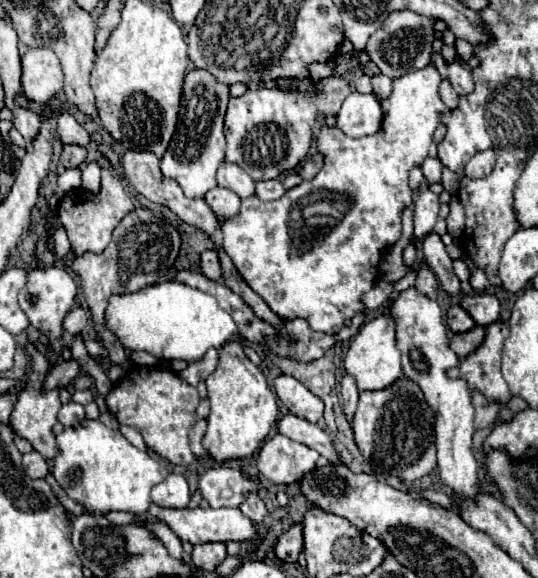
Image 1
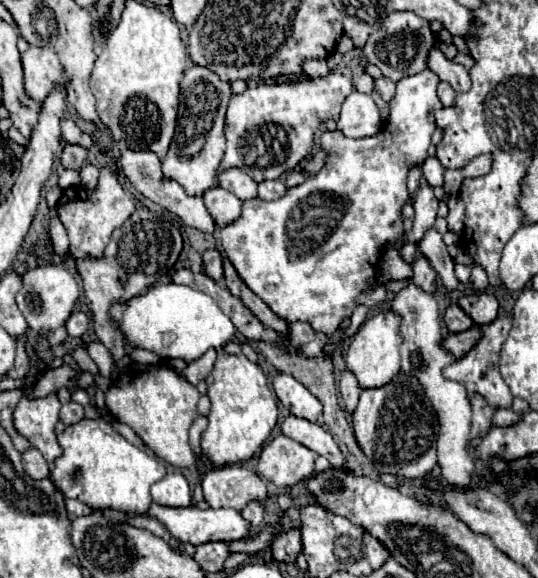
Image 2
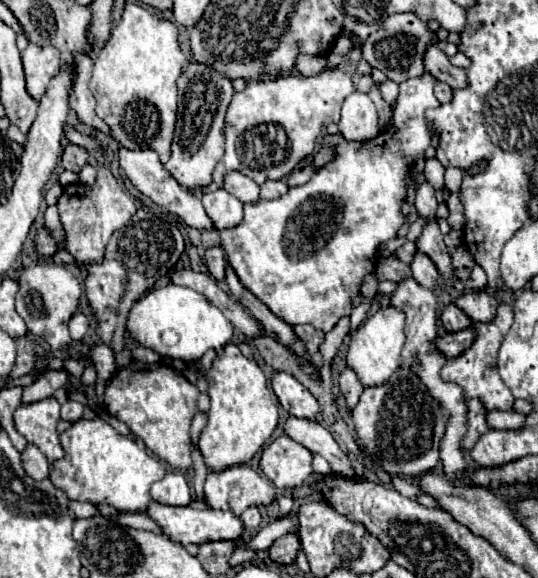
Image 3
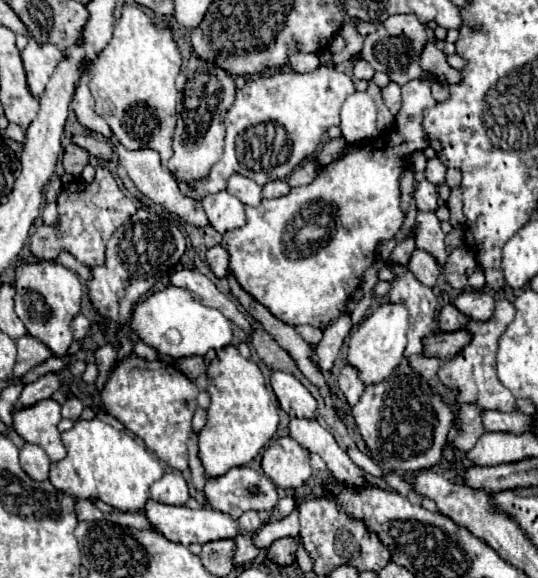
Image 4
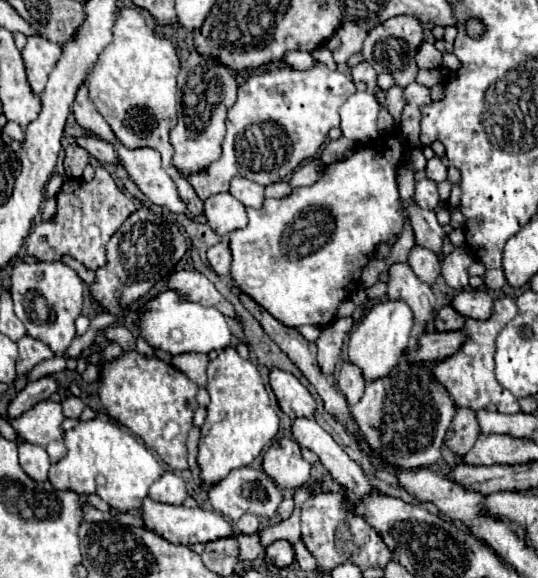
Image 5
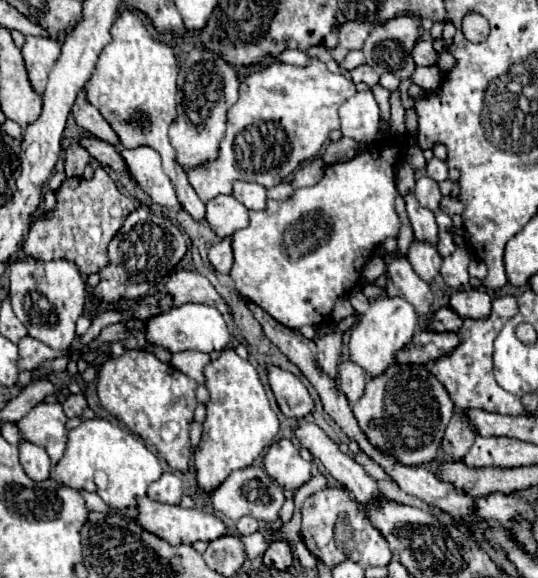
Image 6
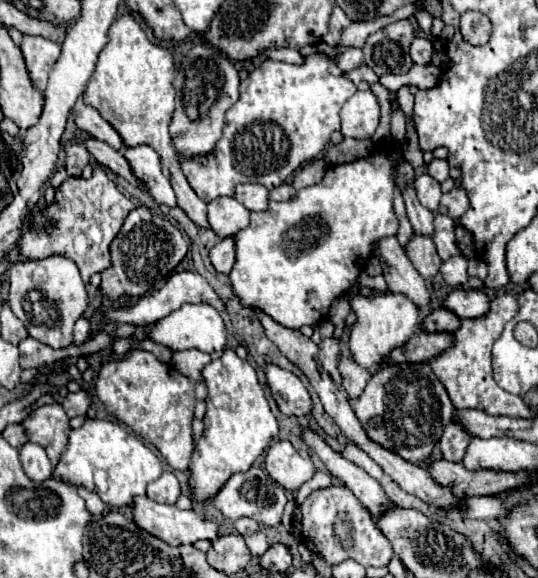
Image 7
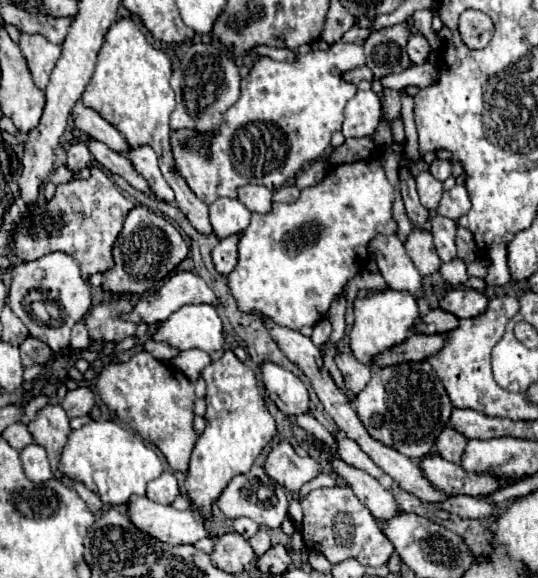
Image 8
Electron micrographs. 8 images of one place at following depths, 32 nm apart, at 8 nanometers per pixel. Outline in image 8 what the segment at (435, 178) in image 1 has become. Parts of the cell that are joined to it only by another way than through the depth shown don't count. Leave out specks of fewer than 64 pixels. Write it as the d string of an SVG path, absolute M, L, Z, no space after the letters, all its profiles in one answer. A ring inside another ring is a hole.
M434 160L428 170L432 172L432 176L436 176L440 182L444 182L452 174L452 164L448 160Z

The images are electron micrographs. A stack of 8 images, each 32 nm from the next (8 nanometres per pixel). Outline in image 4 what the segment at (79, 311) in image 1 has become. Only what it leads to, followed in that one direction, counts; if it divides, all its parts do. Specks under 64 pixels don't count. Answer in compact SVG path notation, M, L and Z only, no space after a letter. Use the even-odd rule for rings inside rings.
M84 314L74 316L74 320L72 320L72 334L74 334L74 340L82 340L82 338L86 336L88 328L90 328L90 320L88 320Z

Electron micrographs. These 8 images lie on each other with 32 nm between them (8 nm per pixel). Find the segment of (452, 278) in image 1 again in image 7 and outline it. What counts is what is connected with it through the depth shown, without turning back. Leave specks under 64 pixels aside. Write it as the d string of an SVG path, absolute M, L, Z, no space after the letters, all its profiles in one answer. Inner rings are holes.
M408 186L402 192L402 196L404 196L404 202L406 202L406 212L408 212L408 218L412 222L414 234L416 236L428 236L428 238L432 238L434 236L434 214L418 202L414 188Z

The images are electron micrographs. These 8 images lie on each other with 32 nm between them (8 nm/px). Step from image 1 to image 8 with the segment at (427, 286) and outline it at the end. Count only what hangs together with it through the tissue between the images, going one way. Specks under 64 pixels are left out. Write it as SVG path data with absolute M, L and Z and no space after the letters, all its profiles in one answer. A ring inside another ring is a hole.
M414 228L414 232L406 240L406 252L422 276L430 276L430 274L438 272L438 268L442 264L436 254L430 232L422 232L422 230Z

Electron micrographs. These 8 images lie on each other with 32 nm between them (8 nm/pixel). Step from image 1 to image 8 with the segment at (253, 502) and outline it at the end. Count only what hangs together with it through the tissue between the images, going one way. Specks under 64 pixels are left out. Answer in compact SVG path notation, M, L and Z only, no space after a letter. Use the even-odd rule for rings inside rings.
M236 518L234 520L234 530L238 534L242 534L244 538L250 538L252 534L256 534L260 530L260 526L254 520L250 520L250 518Z

